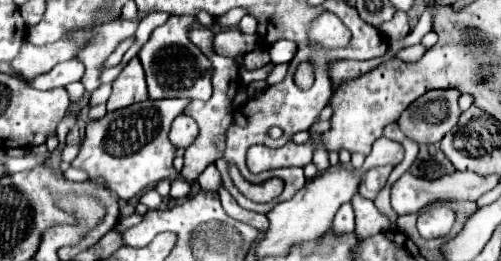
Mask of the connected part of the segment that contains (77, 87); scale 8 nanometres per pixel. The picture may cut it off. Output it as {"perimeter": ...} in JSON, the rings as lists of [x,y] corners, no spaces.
{"perimeter":[[[80,81],[72,83],[66,87],[68,95],[70,96],[70,107],[78,105],[78,101],[84,97],[85,87]]]}

